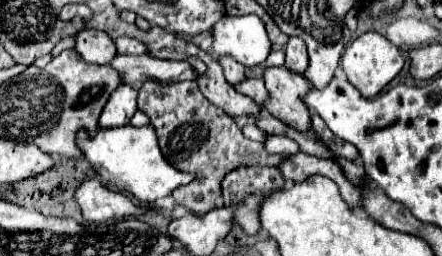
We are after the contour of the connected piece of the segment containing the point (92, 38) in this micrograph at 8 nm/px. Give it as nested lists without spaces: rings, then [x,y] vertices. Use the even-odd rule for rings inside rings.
[[[96,29],[78,31],[74,35],[74,51],[86,63],[98,63],[98,65],[106,65],[116,55],[114,41],[104,31]]]

